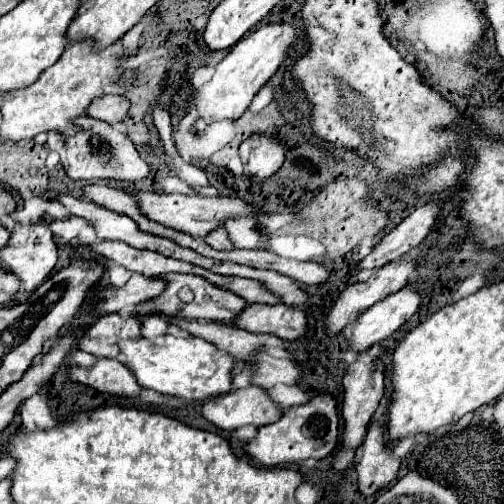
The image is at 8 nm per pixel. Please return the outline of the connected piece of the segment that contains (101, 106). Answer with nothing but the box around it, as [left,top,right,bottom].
[86,95,128,123]

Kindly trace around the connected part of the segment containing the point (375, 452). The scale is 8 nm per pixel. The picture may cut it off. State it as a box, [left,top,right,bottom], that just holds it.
[356,423,400,497]

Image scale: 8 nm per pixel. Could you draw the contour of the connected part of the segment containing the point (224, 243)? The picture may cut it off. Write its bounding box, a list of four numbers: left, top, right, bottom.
[204,229,232,249]

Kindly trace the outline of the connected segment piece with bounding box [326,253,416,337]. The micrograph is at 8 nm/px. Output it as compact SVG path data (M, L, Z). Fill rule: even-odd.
M408 253L408 255L404 255L404 259L402 259L400 265L398 265L398 263L384 265L384 269L378 269L376 273L372 273L370 279L366 279L366 281L362 281L362 283L348 285L348 287L340 293L338 301L330 307L330 311L328 311L328 315L326 315L326 335L328 335L328 337L336 337L336 335L338 335L350 321L354 321L362 311L366 311L366 309L370 309L372 305L376 305L378 301L386 299L390 293L396 293L398 289L402 289L402 287L408 283L408 277L410 277L410 273L412 273L414 269L416 269L416 261L414 261L412 253Z

